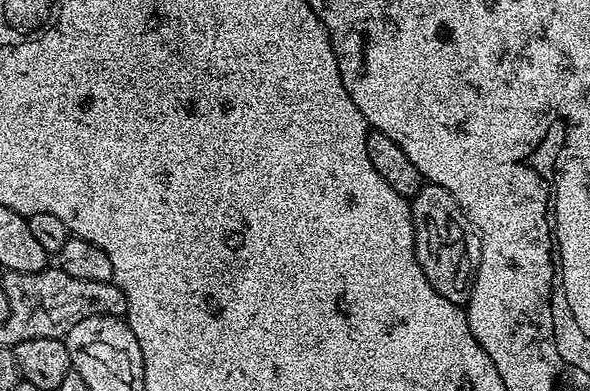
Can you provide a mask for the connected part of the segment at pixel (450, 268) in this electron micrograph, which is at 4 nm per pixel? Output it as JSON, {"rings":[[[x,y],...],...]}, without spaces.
{"rings":[[[421,184],[420,189],[410,198],[410,208],[414,239],[416,240],[416,258],[430,287],[434,287],[434,291],[438,291],[438,295],[442,299],[450,299],[450,303],[461,307],[467,306],[472,294],[472,284],[480,266],[480,234],[464,214],[464,208],[445,189],[437,185]]]}

